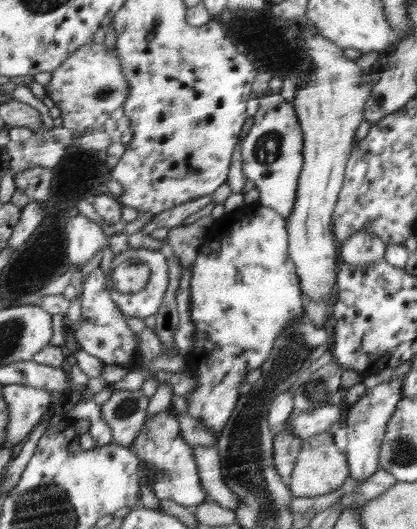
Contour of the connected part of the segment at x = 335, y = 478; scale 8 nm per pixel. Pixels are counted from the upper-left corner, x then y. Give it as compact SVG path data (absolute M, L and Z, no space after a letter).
M324 432L302 441L294 469L288 477L288 487L292 496L316 497L336 491L348 477L350 467L346 452L338 449L330 432Z

